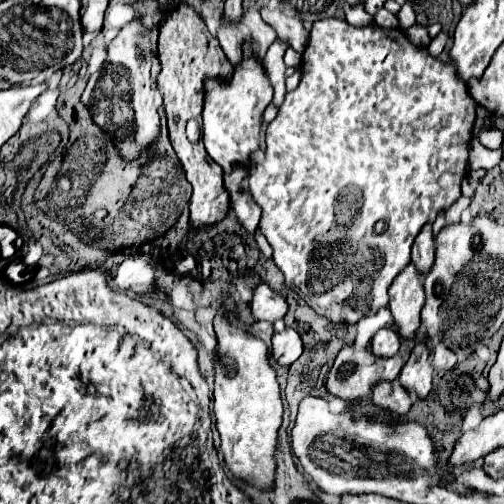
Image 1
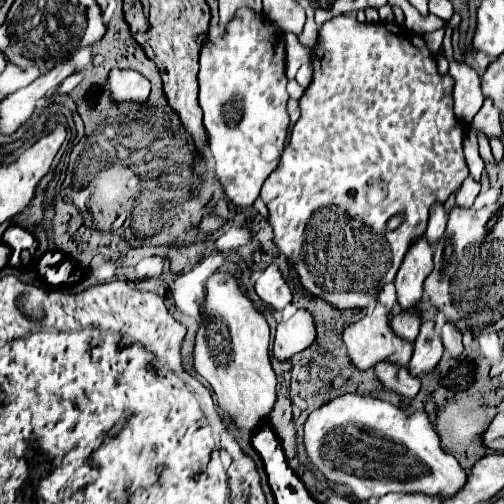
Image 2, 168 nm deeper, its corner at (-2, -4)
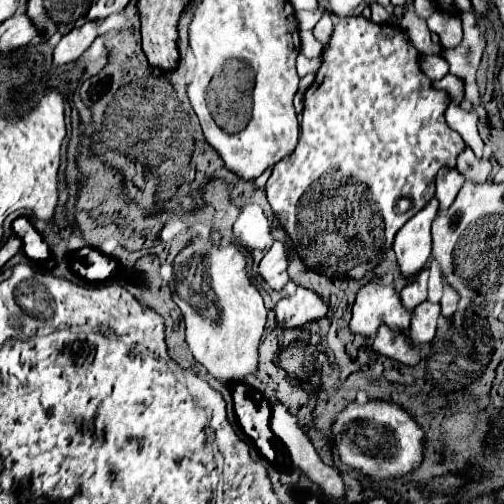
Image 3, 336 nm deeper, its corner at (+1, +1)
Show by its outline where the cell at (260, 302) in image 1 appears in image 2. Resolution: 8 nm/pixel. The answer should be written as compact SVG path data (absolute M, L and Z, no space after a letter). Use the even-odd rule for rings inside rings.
M269 264L255 282L255 290L263 302L267 302L273 310L283 310L291 302L291 290L277 268L277 264Z

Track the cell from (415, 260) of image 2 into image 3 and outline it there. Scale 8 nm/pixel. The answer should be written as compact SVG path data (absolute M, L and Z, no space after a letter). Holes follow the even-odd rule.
M436 197L424 211L418 211L398 233L394 239L394 253L398 257L398 267L402 277L412 279L418 275L418 271L424 269L430 257L432 237L430 237L430 225L436 217Z

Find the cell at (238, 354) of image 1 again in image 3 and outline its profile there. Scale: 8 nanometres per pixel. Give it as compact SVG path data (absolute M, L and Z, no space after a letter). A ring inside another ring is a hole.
M196 237L186 249L182 249L174 259L174 301L182 309L186 323L186 343L194 359L208 369L208 373L230 387L232 383L242 383L248 375L258 371L258 345L266 325L266 307L260 291L252 285L246 273L246 257L236 245L226 249L214 247L210 241Z

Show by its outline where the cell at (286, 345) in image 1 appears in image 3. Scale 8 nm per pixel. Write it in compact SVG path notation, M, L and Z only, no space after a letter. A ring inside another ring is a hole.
M298 287L292 297L282 299L276 305L276 323L284 329L294 329L310 321L322 319L326 311L328 311L326 303L316 293L312 293L310 289Z

